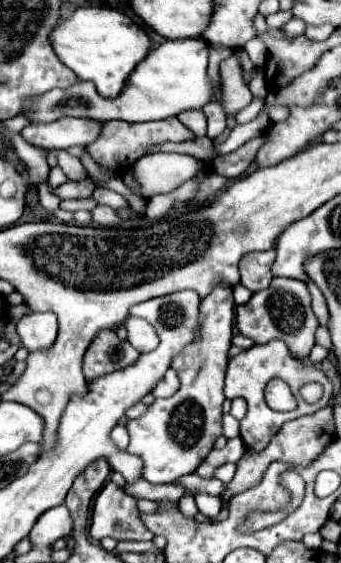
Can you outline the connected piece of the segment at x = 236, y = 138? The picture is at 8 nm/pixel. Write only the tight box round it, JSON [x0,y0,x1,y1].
[214,110,268,156]

